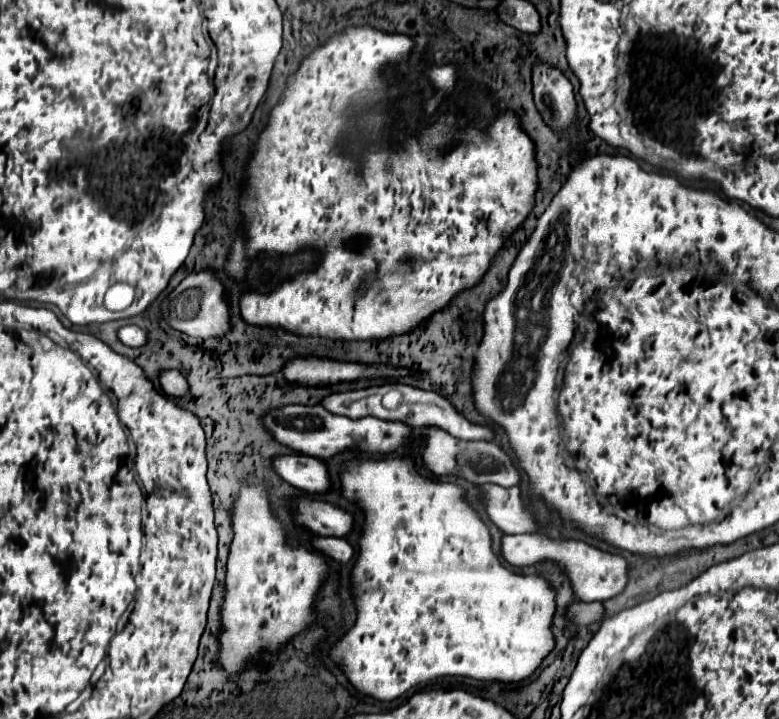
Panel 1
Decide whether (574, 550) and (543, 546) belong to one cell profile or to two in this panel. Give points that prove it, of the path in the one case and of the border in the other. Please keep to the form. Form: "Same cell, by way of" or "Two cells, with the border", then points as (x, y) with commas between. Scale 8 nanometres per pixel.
Same cell, by way of (559, 550)

